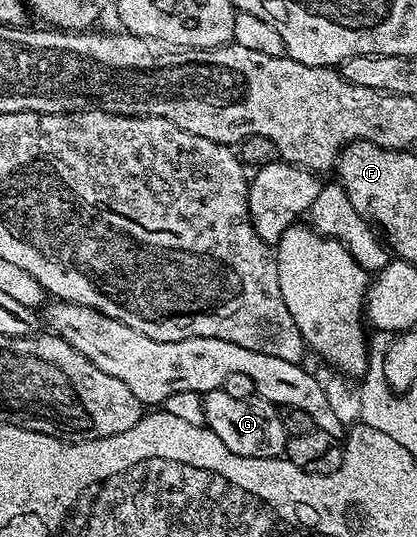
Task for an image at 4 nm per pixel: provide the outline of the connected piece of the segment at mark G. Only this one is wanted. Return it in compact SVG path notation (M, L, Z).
M222 388L211 390L204 394L203 414L206 417L206 428L214 431L225 443L225 447L235 455L243 455L245 458L273 458L286 452L289 438L283 416L278 406L259 396L236 399L226 394Z

